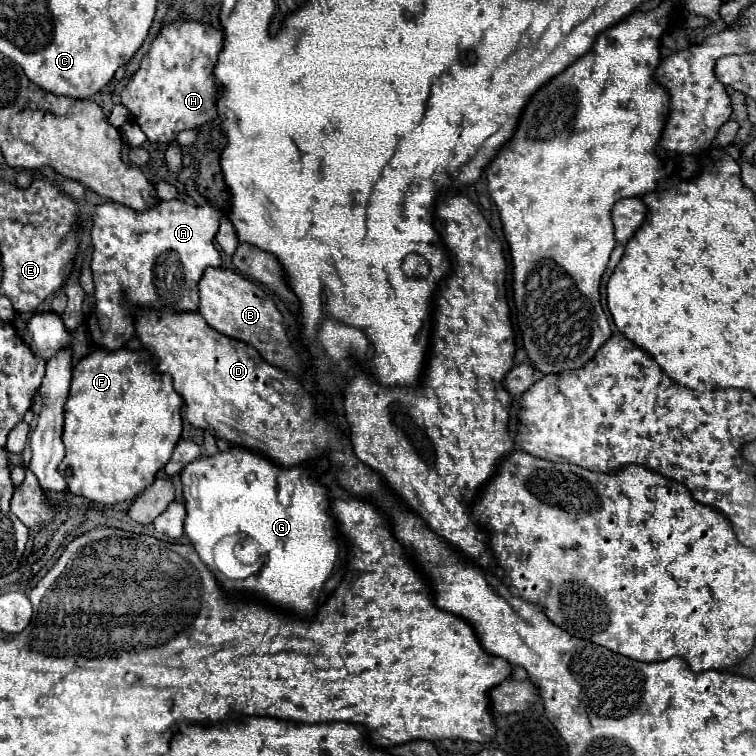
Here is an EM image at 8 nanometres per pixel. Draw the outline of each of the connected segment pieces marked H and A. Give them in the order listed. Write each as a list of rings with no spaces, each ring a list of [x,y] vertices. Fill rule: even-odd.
[[[174,22],[166,26],[142,58],[138,72],[122,90],[122,104],[152,142],[174,142],[176,134],[198,128],[216,118],[214,66],[222,50],[222,32],[200,22]]]
[[[170,200],[158,202],[156,206],[138,212],[118,202],[106,202],[94,206],[92,212],[92,274],[96,284],[96,314],[94,318],[86,320],[90,336],[96,346],[104,350],[118,350],[122,348],[132,336],[132,310],[126,308],[120,300],[126,294],[130,306],[148,306],[156,310],[198,310],[198,280],[208,266],[220,266],[220,252],[214,246],[214,236],[218,232],[218,224],[224,210],[220,210],[212,202],[204,202],[202,206],[192,206],[184,200]]]

